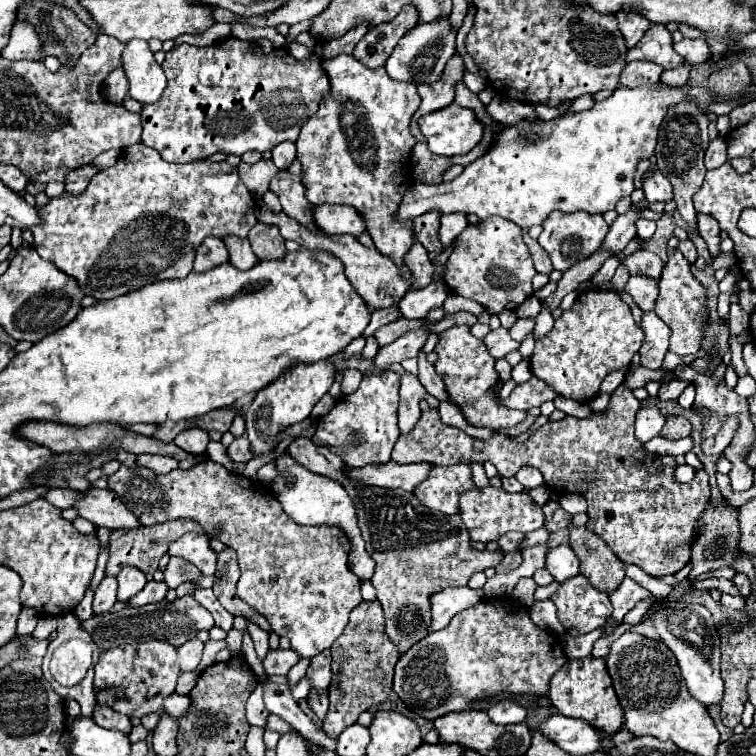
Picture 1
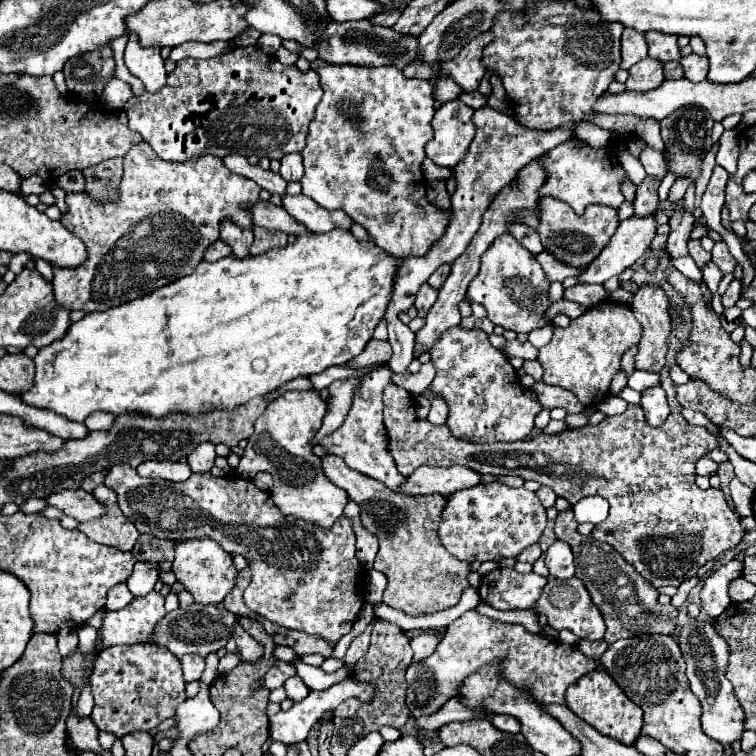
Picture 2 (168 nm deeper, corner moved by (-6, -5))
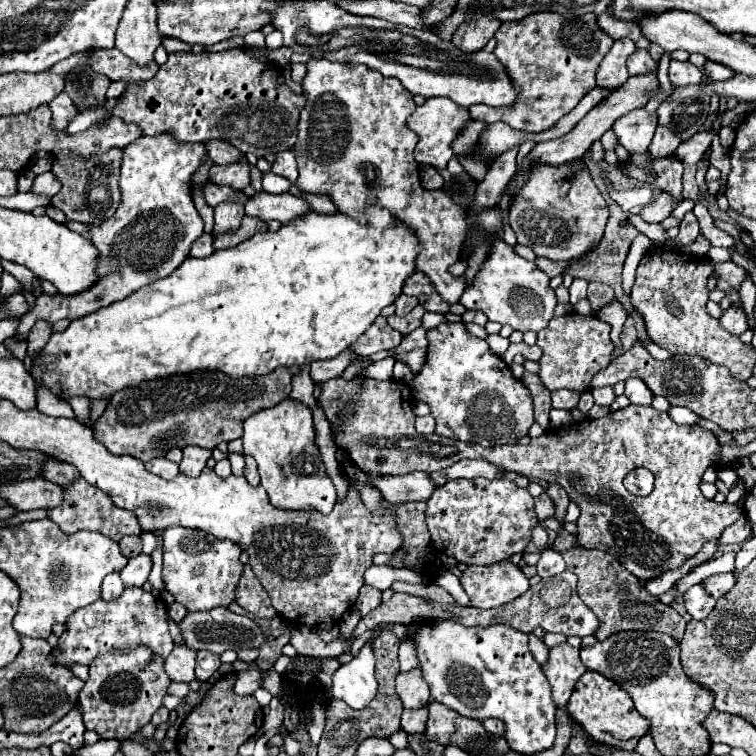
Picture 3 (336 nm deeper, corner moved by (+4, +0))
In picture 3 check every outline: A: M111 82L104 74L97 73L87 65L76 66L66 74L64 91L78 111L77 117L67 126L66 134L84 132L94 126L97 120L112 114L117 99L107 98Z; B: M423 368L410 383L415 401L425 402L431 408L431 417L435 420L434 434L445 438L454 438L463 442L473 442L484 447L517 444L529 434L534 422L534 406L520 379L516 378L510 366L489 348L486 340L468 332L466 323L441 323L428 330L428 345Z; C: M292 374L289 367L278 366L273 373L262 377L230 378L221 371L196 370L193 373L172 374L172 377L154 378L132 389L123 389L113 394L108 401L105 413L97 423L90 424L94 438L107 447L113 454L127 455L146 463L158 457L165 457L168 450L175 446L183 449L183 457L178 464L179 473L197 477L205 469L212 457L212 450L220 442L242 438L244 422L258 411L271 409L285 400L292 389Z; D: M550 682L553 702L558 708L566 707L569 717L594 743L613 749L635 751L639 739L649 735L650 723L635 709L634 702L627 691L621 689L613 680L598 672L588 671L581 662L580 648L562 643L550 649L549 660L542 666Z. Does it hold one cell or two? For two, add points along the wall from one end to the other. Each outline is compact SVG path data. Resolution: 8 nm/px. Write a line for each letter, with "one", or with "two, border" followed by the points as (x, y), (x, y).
A: two, border (107, 98), (101, 106), (95, 106), (78, 113)
B: one
C: two, border (181, 448), (184, 445), (196, 444), (211, 450)
D: two, border (587, 670), (573, 687), (565, 704), (566, 706)

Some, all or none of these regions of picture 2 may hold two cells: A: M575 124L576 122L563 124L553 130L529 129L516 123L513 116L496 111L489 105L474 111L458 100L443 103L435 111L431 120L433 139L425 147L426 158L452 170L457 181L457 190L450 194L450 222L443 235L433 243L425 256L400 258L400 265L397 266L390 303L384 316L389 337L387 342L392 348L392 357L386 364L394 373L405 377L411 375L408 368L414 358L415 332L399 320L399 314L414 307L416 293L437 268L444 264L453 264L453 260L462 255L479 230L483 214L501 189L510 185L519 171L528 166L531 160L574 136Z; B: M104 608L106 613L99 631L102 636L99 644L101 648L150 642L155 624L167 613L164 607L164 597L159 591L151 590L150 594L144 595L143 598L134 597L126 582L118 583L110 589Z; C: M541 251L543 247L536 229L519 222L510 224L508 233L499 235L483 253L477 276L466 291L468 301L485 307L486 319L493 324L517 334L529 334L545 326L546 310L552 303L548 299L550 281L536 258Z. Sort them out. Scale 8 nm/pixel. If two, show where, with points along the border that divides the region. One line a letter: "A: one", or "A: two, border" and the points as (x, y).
A: two, border (474, 111), (471, 115), (475, 128), (474, 136), (467, 148), (466, 154), (452, 170)
B: two, border (134, 598), (116, 610), (106, 611)
C: two, border (508, 232), (522, 244), (536, 255)

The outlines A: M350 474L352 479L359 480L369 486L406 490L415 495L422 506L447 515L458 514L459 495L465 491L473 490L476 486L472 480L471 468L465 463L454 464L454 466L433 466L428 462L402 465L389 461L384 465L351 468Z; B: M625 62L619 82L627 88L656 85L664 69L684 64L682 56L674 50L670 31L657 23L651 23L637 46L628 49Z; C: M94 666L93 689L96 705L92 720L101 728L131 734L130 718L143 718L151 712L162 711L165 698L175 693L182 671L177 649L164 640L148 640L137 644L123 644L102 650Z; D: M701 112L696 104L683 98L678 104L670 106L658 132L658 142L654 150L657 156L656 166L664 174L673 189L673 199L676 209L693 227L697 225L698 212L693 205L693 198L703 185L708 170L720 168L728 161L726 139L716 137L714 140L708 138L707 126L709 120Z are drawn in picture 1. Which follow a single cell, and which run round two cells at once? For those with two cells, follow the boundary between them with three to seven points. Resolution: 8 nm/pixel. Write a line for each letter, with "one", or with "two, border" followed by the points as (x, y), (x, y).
A: two, border (433, 466), (427, 477), (412, 493)
B: two, border (626, 63), (635, 59), (647, 59), (654, 61), (663, 69)
C: two, border (96, 705), (106, 705), (117, 712), (124, 713), (129, 718)
D: two, border (710, 141), (703, 156), (703, 163), (708, 169)

